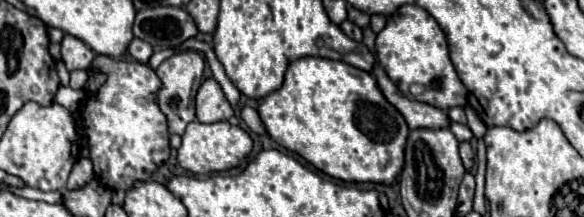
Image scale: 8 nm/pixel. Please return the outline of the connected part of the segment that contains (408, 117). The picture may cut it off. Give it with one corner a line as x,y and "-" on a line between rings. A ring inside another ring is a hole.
376,62
374,70
372,70
382,94
386,96
386,100
396,106
396,110
400,110
400,114
404,116
406,124
410,126
410,130
416,128
448,128
448,114
440,108
434,108
426,102
418,102
412,100
408,96
404,96
396,84
388,78
388,74
384,74
384,68
380,68
380,64

